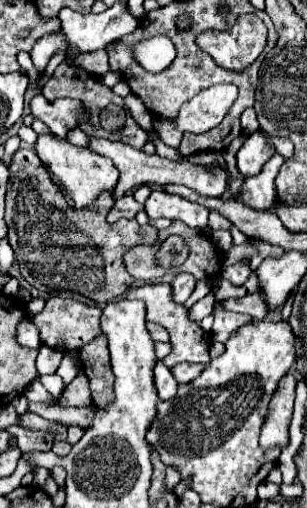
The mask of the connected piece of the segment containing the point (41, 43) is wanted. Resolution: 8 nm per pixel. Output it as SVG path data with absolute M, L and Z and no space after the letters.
M57 33L57 35L45 35L41 37L35 47L33 47L33 53L31 53L31 59L33 59L33 65L39 69L39 71L45 71L49 59L53 57L53 53L57 49L65 49L67 47L67 41L65 41L65 35L63 33Z

